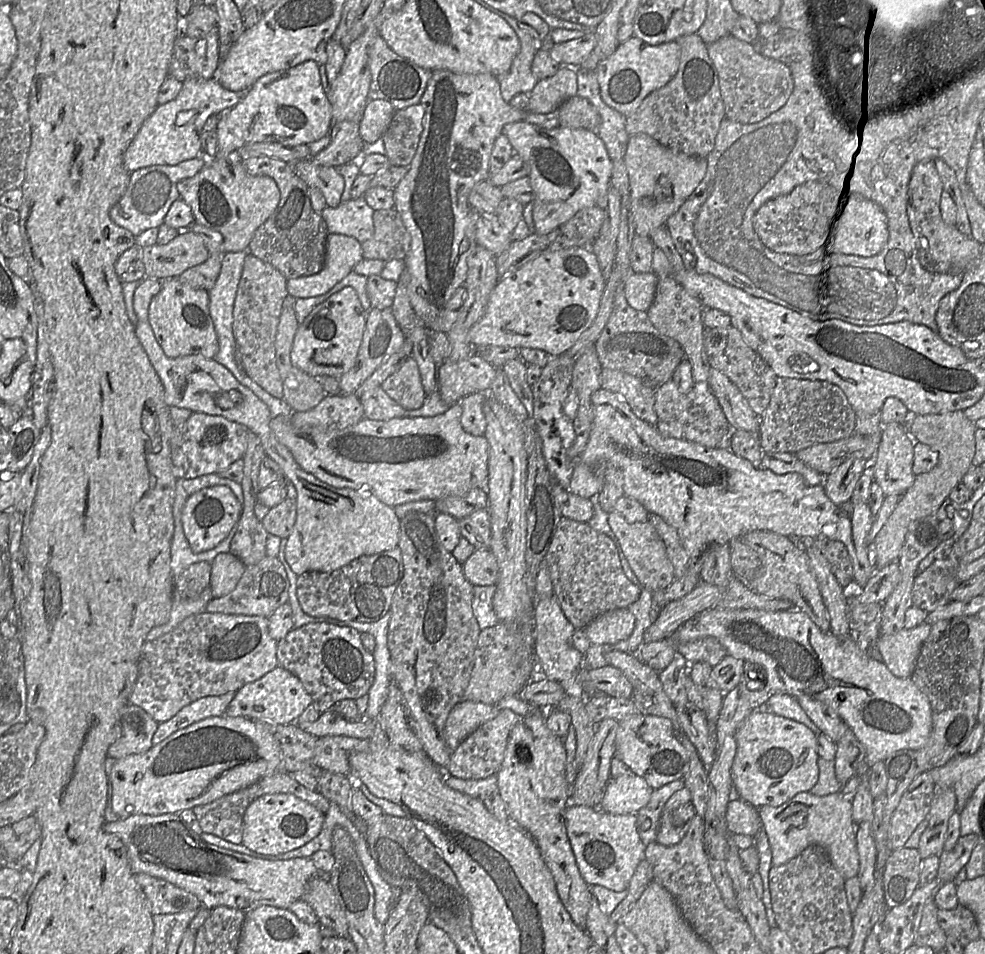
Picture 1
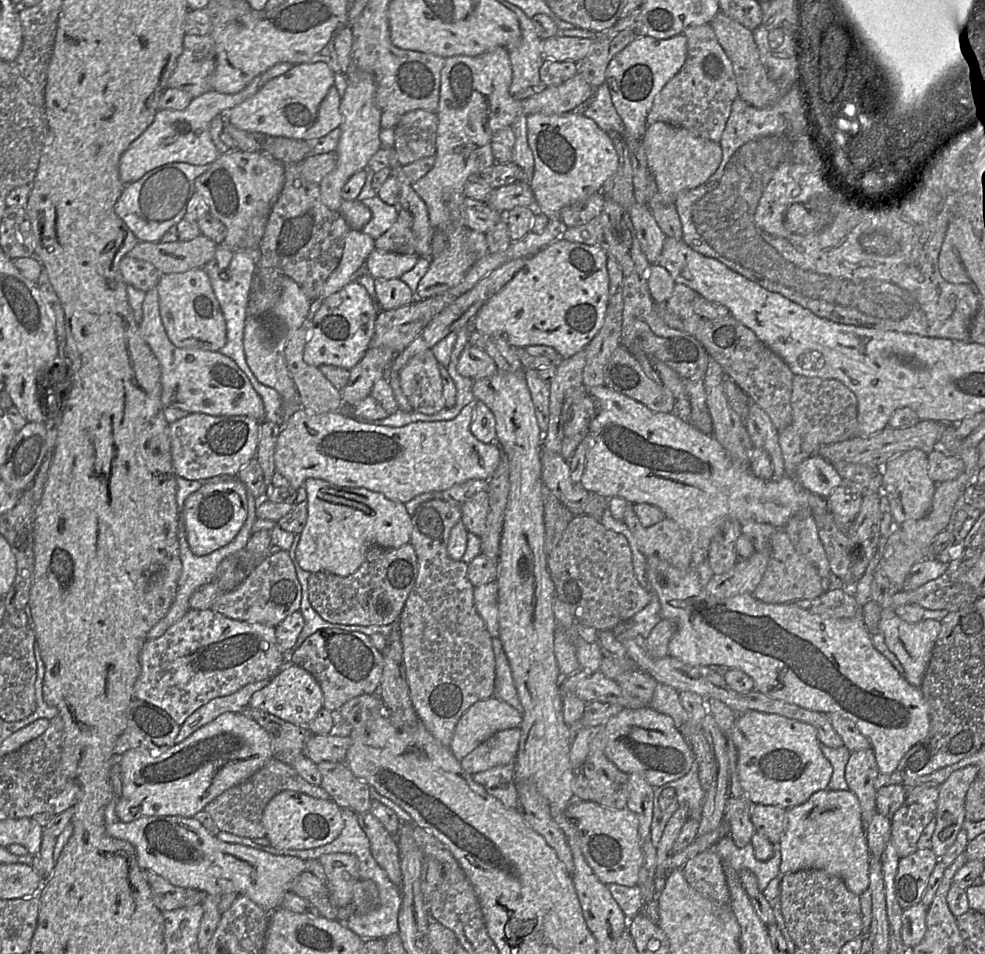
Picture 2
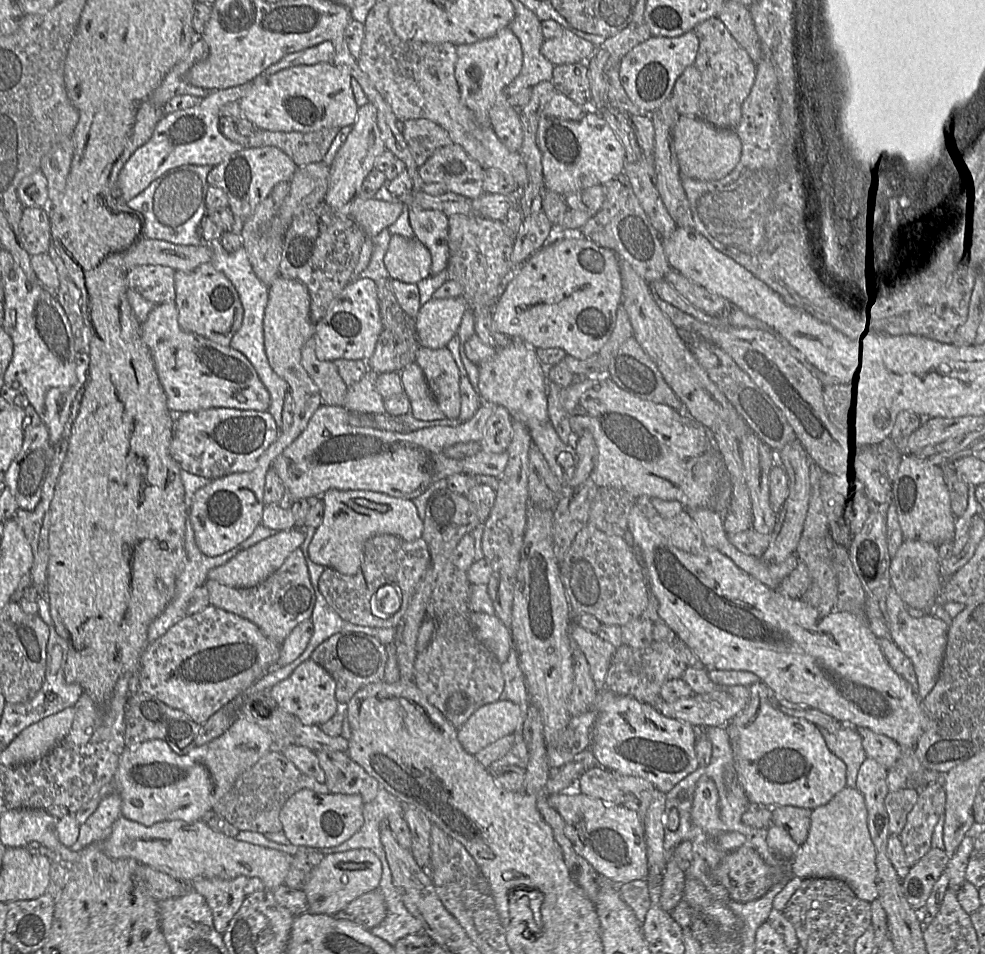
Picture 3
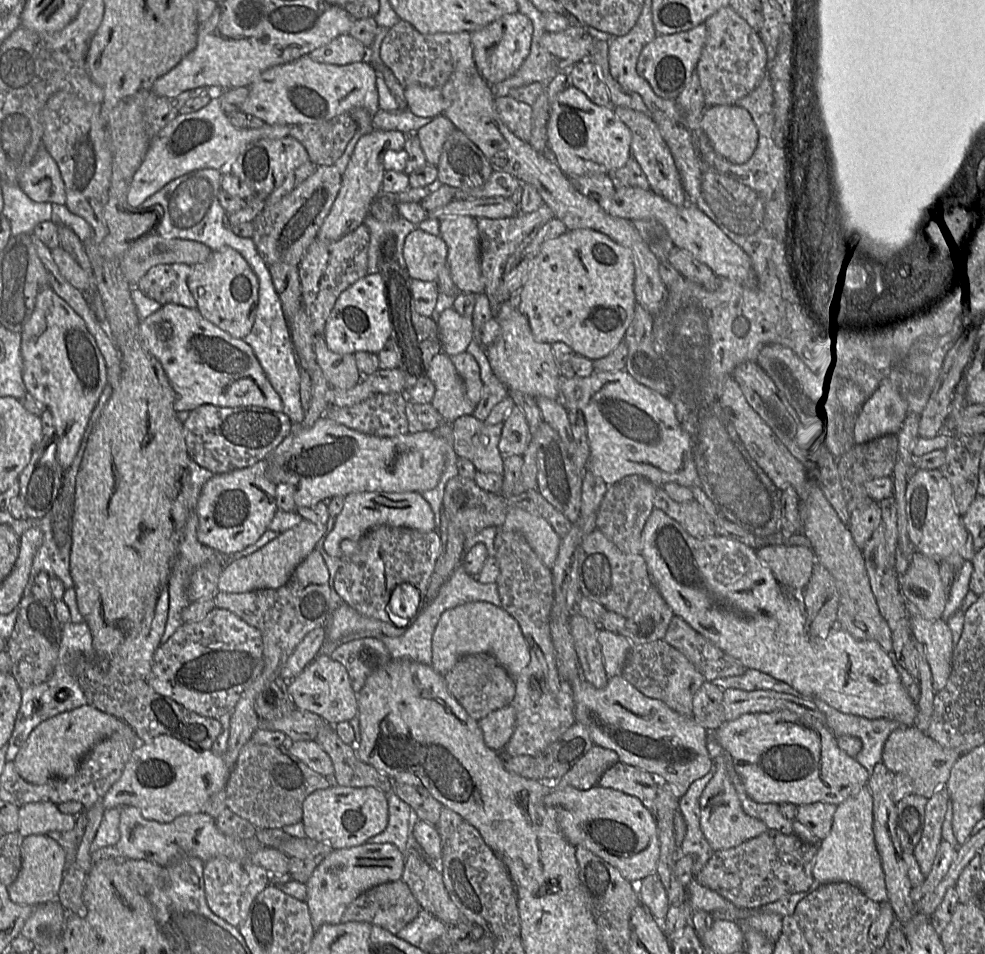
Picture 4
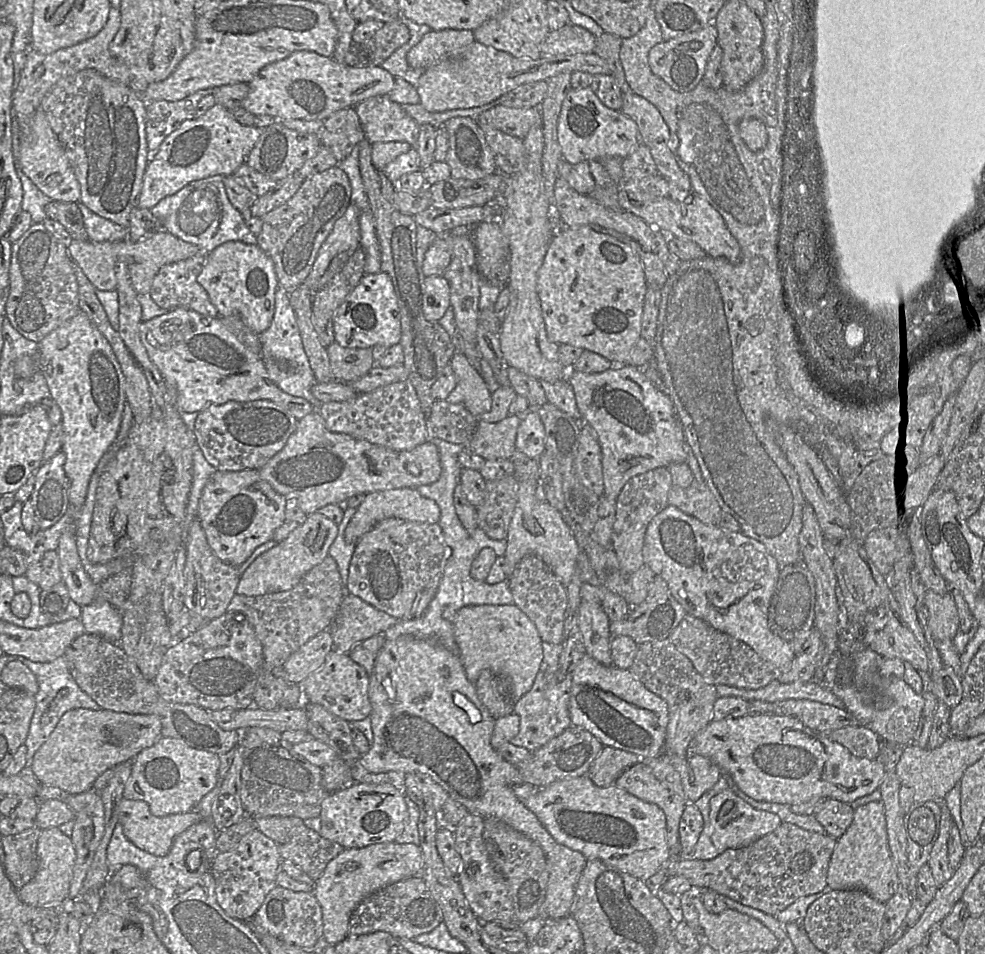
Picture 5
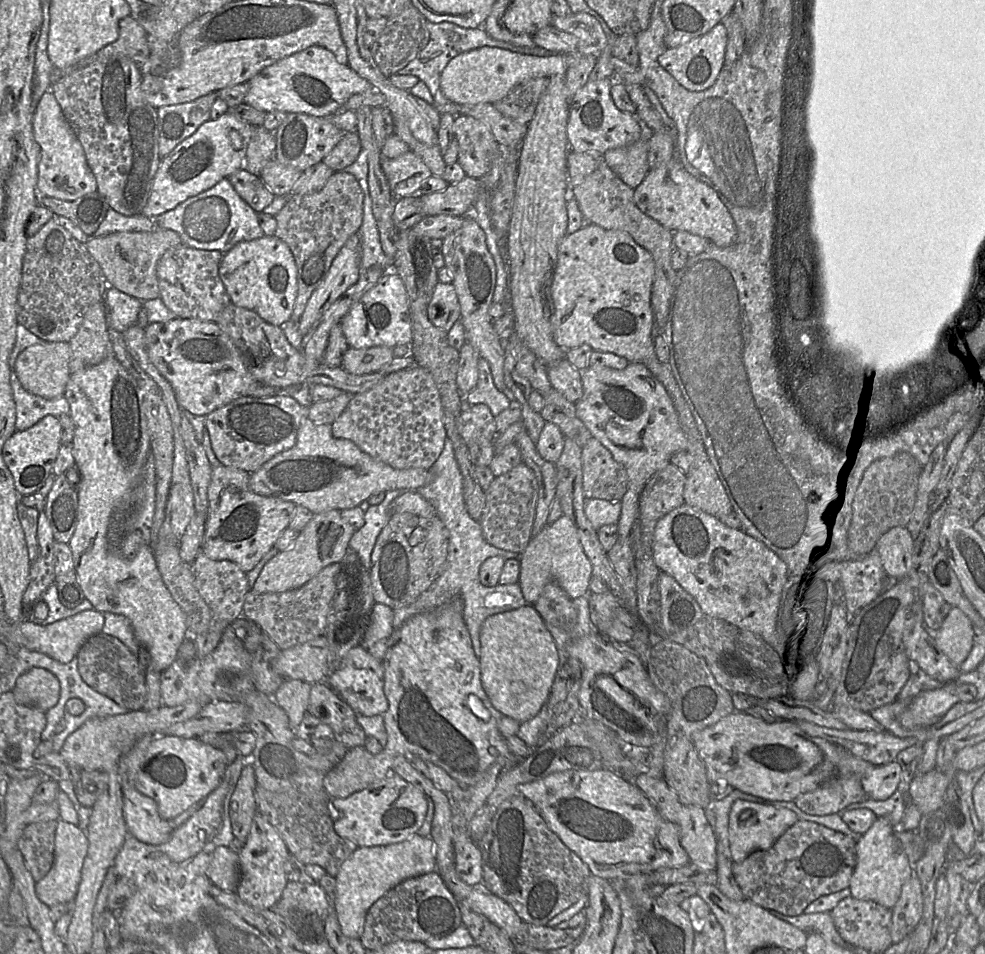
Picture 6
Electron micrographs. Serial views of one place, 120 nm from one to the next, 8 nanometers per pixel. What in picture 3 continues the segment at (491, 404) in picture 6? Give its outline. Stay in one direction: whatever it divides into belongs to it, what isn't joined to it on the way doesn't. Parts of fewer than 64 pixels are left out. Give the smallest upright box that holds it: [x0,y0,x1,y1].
[399,363,446,421]

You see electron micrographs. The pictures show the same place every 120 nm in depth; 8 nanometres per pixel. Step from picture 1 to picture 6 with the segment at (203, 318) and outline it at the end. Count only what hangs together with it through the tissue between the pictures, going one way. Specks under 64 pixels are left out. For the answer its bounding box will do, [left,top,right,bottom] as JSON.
[219,235,298,326]

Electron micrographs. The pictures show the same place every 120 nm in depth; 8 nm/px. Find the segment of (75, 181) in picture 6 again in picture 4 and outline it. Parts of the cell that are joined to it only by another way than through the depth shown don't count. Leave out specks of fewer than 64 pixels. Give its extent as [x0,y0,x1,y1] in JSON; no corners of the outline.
[18,147,65,204]

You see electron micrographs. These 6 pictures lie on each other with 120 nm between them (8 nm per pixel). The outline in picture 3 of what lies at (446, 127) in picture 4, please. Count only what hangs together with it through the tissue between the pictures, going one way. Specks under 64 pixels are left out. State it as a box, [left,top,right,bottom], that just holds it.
[402,118,453,166]

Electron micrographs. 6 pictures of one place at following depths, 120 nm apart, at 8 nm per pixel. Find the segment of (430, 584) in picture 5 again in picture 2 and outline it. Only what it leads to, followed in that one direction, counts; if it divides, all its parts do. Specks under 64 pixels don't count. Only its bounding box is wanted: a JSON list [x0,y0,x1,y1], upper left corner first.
[308,543,418,626]

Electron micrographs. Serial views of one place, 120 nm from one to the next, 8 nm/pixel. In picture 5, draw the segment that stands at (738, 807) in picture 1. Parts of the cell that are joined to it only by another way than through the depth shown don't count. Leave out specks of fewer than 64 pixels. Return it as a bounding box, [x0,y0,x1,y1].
[813,799,854,839]

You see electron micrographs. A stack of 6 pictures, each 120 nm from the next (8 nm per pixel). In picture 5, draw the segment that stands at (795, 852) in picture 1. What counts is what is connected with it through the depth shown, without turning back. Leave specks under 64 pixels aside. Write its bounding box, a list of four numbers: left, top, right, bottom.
[827,801,901,904]

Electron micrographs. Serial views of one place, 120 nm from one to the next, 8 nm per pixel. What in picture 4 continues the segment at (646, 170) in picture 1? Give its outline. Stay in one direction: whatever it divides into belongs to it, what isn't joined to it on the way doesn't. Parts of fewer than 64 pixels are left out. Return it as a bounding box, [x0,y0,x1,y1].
[700,105,758,163]

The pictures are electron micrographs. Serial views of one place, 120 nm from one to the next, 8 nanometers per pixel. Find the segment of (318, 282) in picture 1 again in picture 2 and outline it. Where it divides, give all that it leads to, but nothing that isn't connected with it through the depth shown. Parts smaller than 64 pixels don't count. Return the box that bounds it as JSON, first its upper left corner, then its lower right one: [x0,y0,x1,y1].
[318,230,374,299]

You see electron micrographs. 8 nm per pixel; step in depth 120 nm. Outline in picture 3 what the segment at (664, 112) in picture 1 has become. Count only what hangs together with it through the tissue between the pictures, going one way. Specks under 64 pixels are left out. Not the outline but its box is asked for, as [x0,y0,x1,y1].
[669,18,757,129]

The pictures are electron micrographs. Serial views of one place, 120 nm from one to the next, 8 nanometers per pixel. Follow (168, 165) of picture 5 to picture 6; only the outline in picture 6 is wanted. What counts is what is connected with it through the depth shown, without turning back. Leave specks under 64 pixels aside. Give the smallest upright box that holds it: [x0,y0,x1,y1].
[141,112,256,219]

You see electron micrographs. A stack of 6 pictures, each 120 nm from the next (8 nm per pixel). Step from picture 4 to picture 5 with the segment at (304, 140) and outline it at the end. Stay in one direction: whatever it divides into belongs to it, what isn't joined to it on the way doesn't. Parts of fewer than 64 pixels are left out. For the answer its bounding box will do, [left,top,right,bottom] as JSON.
[314,107,365,162]

